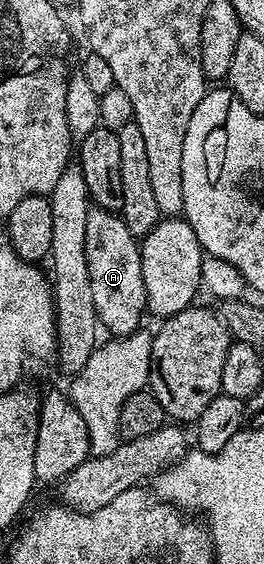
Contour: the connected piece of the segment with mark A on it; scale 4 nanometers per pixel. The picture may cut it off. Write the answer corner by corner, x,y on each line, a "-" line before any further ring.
93,206
86,217
86,266
89,270
91,292
94,297
94,309
99,326
109,331
112,337
127,337
141,330
140,323
148,311
148,294
142,281
142,261
140,260
140,244
137,236
130,233
128,226
117,212
107,211

